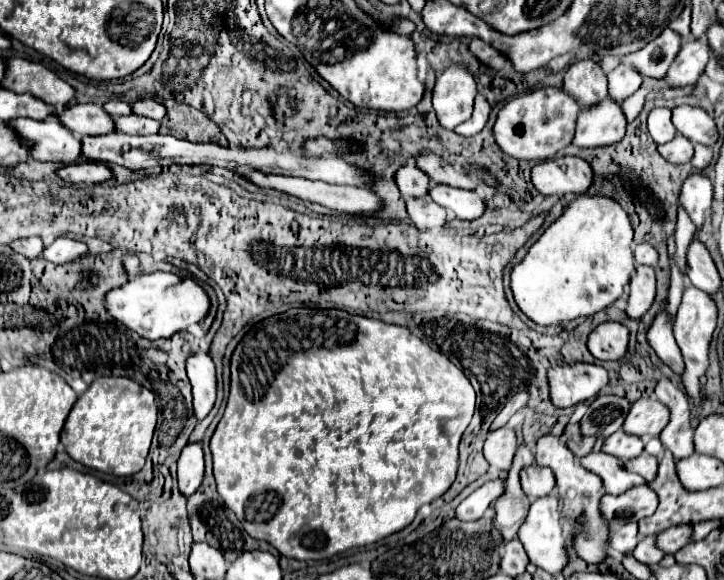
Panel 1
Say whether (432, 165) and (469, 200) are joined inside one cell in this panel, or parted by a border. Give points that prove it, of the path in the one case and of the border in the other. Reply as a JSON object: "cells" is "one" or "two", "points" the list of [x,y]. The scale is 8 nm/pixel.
{"cells":"two","points":[[433,184],[439,184],[440,186],[456,187],[457,189],[464,189],[469,191],[479,191]]}

